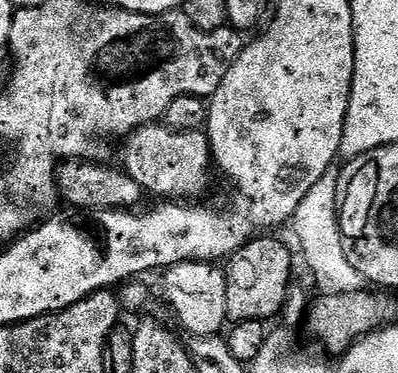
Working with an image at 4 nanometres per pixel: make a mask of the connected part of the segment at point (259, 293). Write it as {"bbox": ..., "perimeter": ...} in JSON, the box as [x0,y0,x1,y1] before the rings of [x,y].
{"bbox":[224,234,293,324],"perimeter":[[[261,234],[243,245],[239,251],[228,257],[224,265],[225,290],[226,290],[226,321],[233,324],[242,324],[252,320],[269,322],[273,315],[280,313],[285,307],[285,299],[289,296],[291,285],[289,279],[293,276],[293,256],[289,248],[281,240],[272,240],[272,235]]]}

